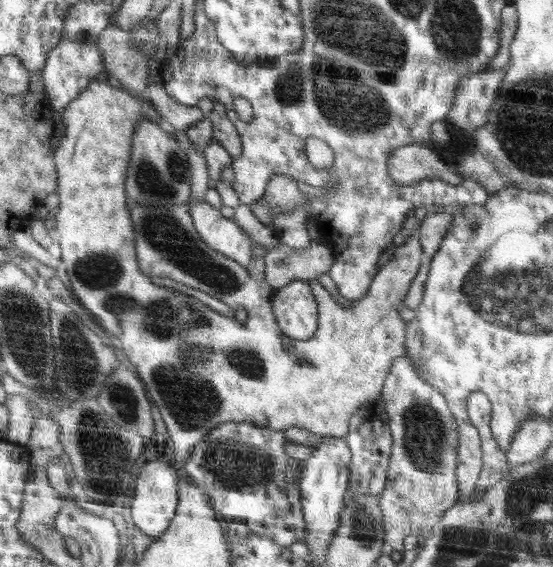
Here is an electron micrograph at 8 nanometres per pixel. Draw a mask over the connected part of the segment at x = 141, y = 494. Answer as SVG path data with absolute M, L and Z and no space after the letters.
M144 461L142 474L135 486L135 499L129 504L131 507L130 522L135 524L136 530L153 539L165 533L177 511L178 492L182 484L183 475L175 470L171 464L161 461Z

